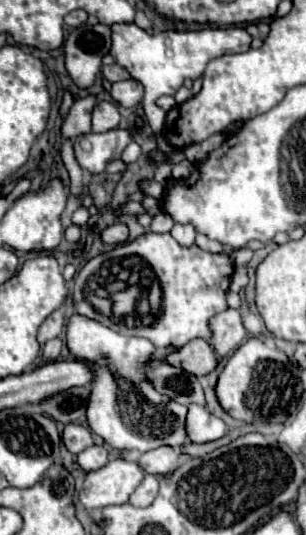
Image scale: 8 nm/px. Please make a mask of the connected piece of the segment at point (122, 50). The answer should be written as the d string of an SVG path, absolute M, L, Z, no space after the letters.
M113 24L113 46L111 56L119 66L123 66L137 82L143 84L142 106L145 118L154 134L162 133L165 128L166 112L153 111L157 98L163 94L173 96L187 78L195 80L203 74L209 60L231 54L231 52L247 52L251 44L251 36L239 28L203 28L203 30L163 30L163 32L145 32L137 24Z

